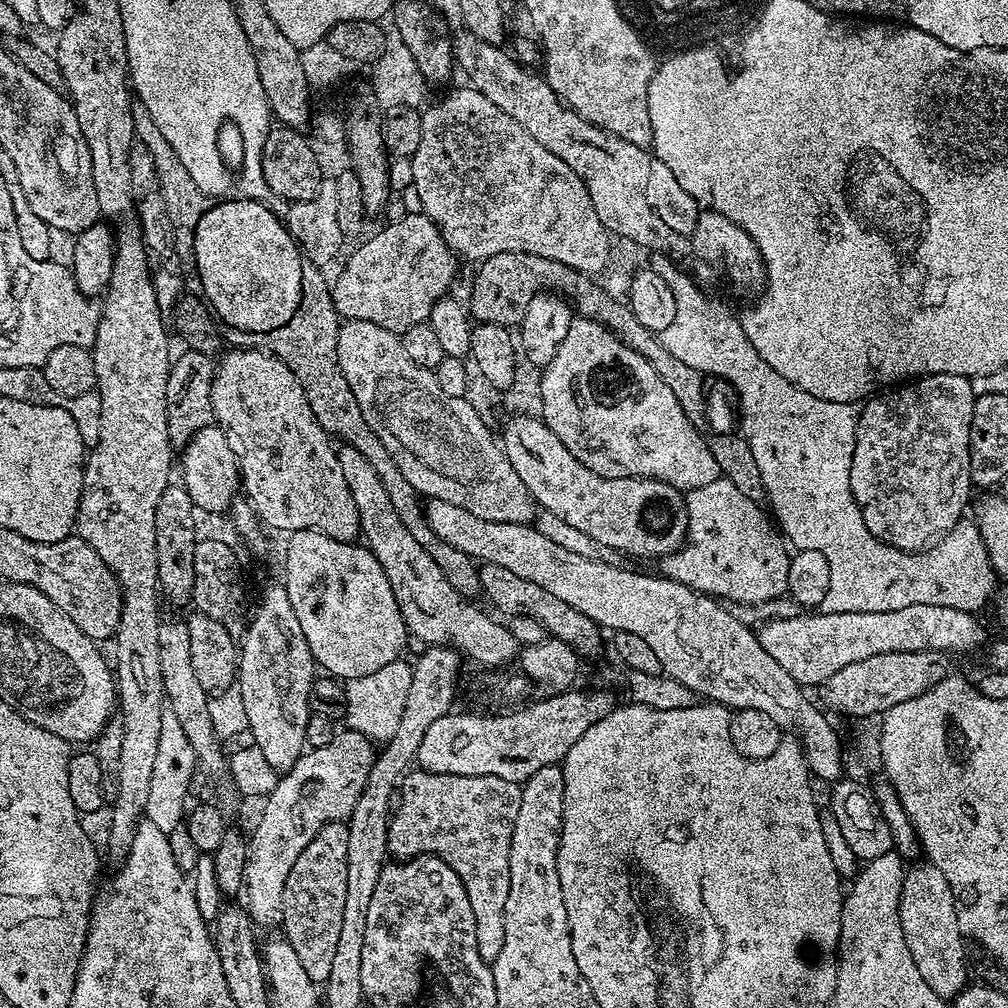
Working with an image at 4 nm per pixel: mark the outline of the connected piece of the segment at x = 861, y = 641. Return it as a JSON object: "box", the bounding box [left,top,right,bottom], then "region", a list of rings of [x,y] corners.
{"box":[757,604,987,687],"region":[[[914,604],[890,612],[802,612],[800,616],[788,616],[768,621],[761,629],[757,629],[757,636],[762,648],[801,687],[817,687],[827,681],[831,674],[836,674],[845,666],[853,662],[860,662],[871,655],[884,653],[916,653],[916,652],[968,652],[976,649],[984,642],[987,643],[986,630],[973,612],[956,609],[954,607],[932,606],[928,604]]]}

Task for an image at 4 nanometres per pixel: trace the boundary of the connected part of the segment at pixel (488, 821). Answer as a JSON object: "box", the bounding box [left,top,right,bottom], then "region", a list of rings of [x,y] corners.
{"box":[388,770,522,965],"region":[[[412,770],[404,776],[398,788],[398,803],[388,826],[388,856],[397,861],[410,860],[413,856],[437,856],[462,878],[462,886],[466,886],[466,898],[470,898],[470,910],[474,910],[474,922],[478,934],[478,950],[482,958],[490,965],[496,963],[498,954],[506,942],[506,898],[510,894],[510,842],[514,834],[514,822],[518,822],[518,806],[522,806],[522,787],[514,782],[506,782],[506,778],[493,776],[459,776],[458,774],[434,774],[423,770]]]}

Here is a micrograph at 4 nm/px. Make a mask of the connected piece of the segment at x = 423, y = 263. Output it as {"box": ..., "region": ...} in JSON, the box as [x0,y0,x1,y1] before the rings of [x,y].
{"box":[331,211,456,334],"region":[[[415,211],[386,225],[372,237],[369,235],[349,258],[348,265],[331,285],[339,316],[374,322],[386,330],[403,334],[410,326],[425,323],[432,307],[449,295],[448,283],[456,272],[454,253],[435,222],[423,211]]]}

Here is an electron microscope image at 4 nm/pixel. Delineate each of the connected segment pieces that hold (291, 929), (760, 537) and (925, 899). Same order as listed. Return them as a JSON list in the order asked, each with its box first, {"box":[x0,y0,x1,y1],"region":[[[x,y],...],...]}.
[{"box":[282,822,348,986],"region":[[[337,822],[322,826],[318,834],[298,854],[290,878],[286,878],[286,894],[282,894],[284,907],[283,939],[294,946],[294,954],[302,962],[306,974],[317,986],[326,984],[337,953],[338,938],[341,937],[342,910],[346,899],[346,844],[348,824]]]},{"box":[659,477,790,606],"region":[[[720,477],[705,486],[691,488],[685,493],[688,530],[683,546],[659,561],[659,571],[669,580],[682,582],[696,591],[725,601],[750,603],[755,606],[787,593],[790,552],[762,507],[729,479]]]},{"box":[900,863,970,998],"region":[[[913,863],[904,874],[900,899],[902,934],[906,934],[906,946],[910,946],[910,954],[914,958],[914,966],[918,966],[918,974],[928,980],[930,988],[939,996],[955,998],[970,984],[969,945],[958,926],[958,910],[956,899],[950,890],[950,882],[946,882],[942,870],[936,864],[920,863]]]}]

